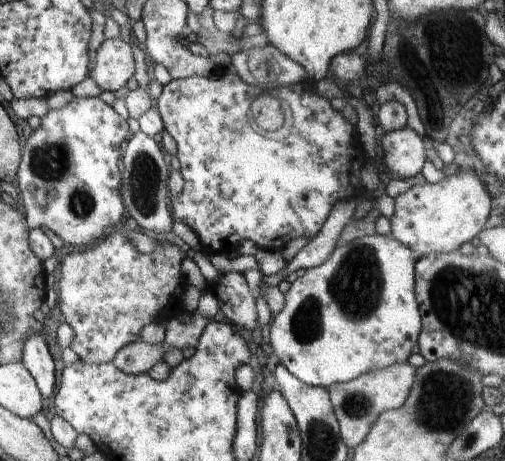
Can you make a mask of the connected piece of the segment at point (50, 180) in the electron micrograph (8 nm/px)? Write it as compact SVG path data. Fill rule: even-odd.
M74 96L67 106L47 111L41 118L41 125L27 138L25 158L21 158L21 174L17 174L22 194L20 205L25 207L29 228L44 226L67 245L81 246L97 242L105 228L122 222L127 212L120 193L120 163L130 136L127 121L99 97Z

